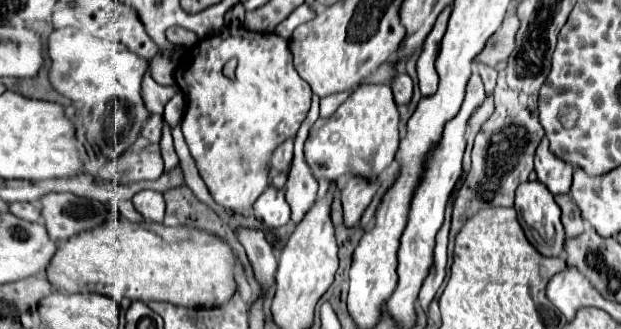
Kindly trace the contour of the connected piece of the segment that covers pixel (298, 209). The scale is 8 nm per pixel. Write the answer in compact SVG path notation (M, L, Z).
M315 95L311 101L309 115L305 117L305 121L301 123L295 135L295 157L293 157L293 165L291 165L287 187L285 187L285 199L291 207L291 221L295 223L299 223L307 215L317 195L317 181L311 177L311 171L307 169L307 163L303 159L303 143L307 139L311 125L317 121L317 117L319 117L319 97Z

